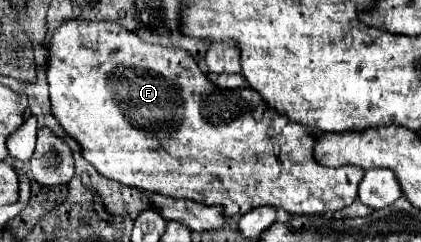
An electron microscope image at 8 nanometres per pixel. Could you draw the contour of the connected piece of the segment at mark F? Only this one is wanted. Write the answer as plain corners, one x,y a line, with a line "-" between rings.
65,21
51,37
49,41
49,55
47,55
47,83
49,83
49,95
51,95
51,109
53,117
59,121
63,131
75,139
81,145
81,155
107,179
119,181
123,185
149,191
149,193
161,193
171,197
185,197
195,199
207,205
217,205
223,209
225,217
245,215
247,211
255,207
275,207
283,209
291,215
311,215
311,213
327,213
327,211
339,211
355,201
359,181
363,179
365,171
359,167
323,167
317,165
313,159
313,145
315,145
315,133
311,129
303,129
301,124
291,123
263,123
261,119
261,99
257,95
251,95
251,89
235,89
235,91
221,91
217,89
207,75
197,67
195,59
183,51
173,47
155,45
149,41
143,41
141,37
133,35
131,31
125,31
117,23
85,23
85,21

